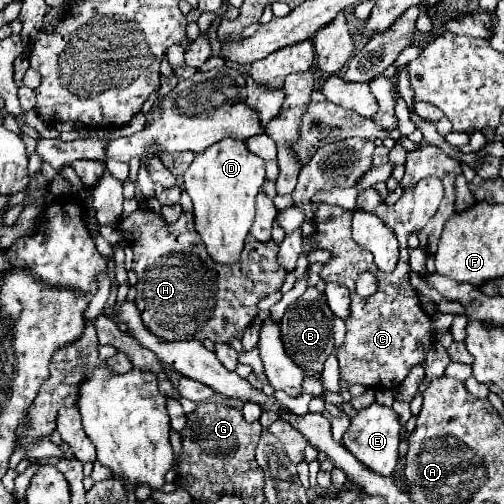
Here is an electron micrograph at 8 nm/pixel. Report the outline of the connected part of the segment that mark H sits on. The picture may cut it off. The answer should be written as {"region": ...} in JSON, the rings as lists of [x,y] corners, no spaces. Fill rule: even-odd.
{"region":[[[138,209],[130,213],[128,217],[122,217],[122,221],[118,223],[118,229],[134,249],[134,271],[140,277],[136,283],[138,295],[134,303],[140,311],[142,323],[146,325],[150,333],[152,331],[184,331],[184,325],[192,325],[192,327],[202,327],[200,331],[204,333],[200,333],[198,337],[200,341],[210,339],[214,343],[216,341],[228,343],[232,337],[240,339],[244,329],[258,315],[258,301],[274,291],[280,291],[286,277],[286,271],[280,269],[276,261],[278,245],[274,241],[260,243],[250,235],[246,237],[246,245],[238,263],[234,265],[214,263],[194,229],[194,215],[190,211],[182,211],[178,221],[170,225],[158,213],[148,211],[148,209]]]}

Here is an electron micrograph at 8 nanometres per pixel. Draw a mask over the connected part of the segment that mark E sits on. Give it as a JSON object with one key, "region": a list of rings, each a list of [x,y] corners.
{"region":[[[378,403],[358,411],[356,417],[352,417],[352,423],[348,431],[342,437],[342,445],[370,471],[378,475],[392,475],[396,463],[398,463],[398,433],[400,433],[400,421],[398,415],[392,411],[392,407],[382,407]]]}

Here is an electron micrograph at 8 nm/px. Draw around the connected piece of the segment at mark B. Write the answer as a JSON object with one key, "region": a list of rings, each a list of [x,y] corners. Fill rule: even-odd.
{"region":[[[308,287],[302,297],[296,299],[294,305],[290,305],[280,321],[282,331],[282,343],[286,349],[286,355],[304,371],[316,371],[322,373],[324,361],[334,351],[334,337],[332,337],[332,319],[330,319],[330,307],[326,305],[324,295],[316,287]]]}

